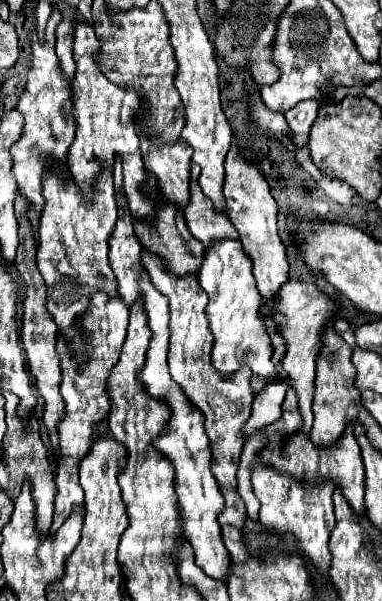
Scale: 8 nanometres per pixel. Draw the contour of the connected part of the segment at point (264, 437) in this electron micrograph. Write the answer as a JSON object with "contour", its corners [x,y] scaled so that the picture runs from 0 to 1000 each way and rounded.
{"contour":[[[749,654],[746,667],[741,667],[741,694],[730,700],[720,700],[715,707],[704,707],[699,714],[688,714],[683,720],[662,724],[647,730],[641,744],[636,744],[636,757],[631,757],[631,774],[620,784],[620,804],[626,804],[626,824],[647,840],[647,857],[675,867],[681,835],[668,827],[662,814],[657,814],[657,784],[678,774],[709,774],[720,780],[730,780],[736,787],[762,787],[772,797],[783,800],[830,800],[830,797],[872,797],[903,830],[919,837],[919,844],[950,857],[950,824],[955,824],[955,777],[950,777],[950,764],[945,764],[945,747],[935,730],[924,727],[924,707],[903,707],[898,724],[856,744],[835,744],[825,740],[804,720],[793,717],[793,697],[783,687],[783,671],[777,671],[775,654]]]}

